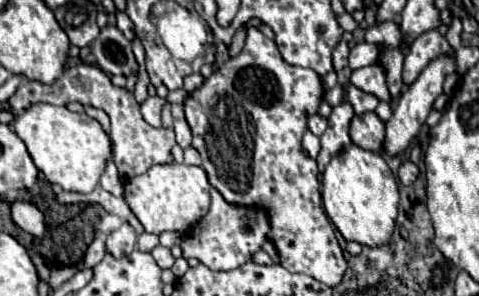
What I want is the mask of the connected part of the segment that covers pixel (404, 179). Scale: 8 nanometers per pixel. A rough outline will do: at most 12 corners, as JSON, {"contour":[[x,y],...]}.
{"contour":[[405,160],[399,168],[403,186],[411,186],[419,176],[419,168]]}

